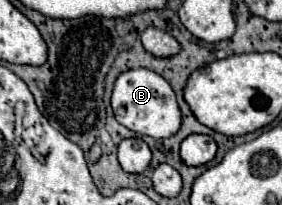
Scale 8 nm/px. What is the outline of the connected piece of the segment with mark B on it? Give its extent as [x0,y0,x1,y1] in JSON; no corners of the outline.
[112,69,182,139]

